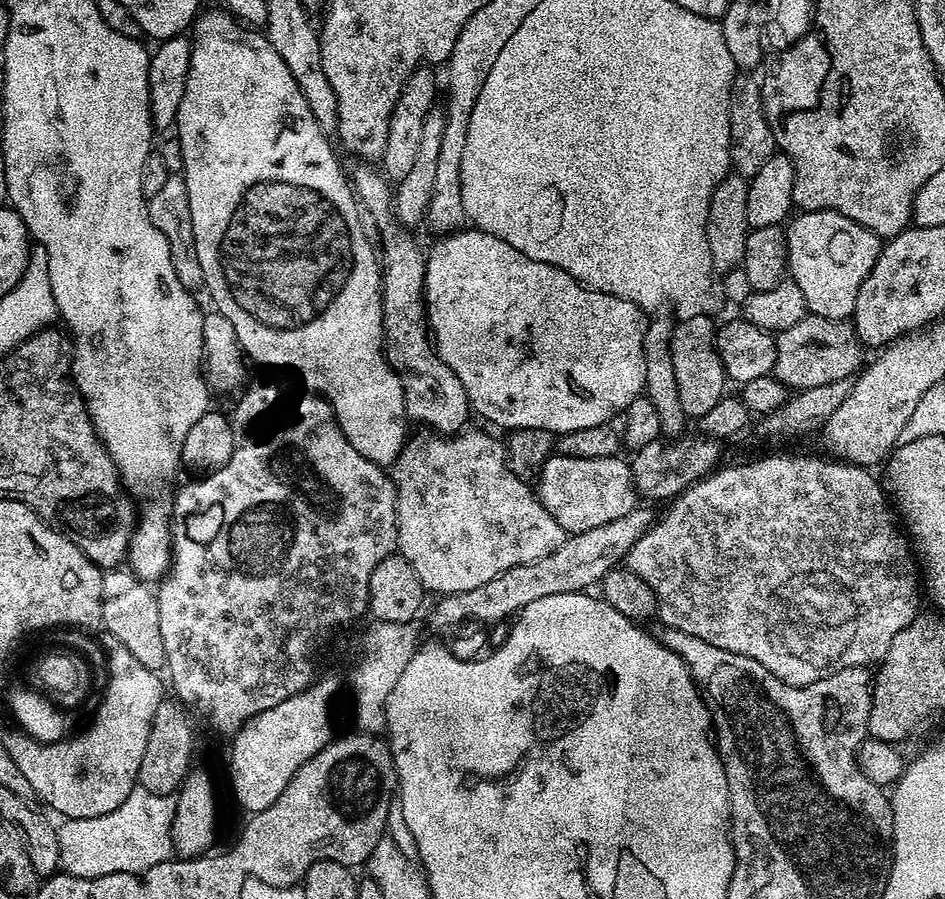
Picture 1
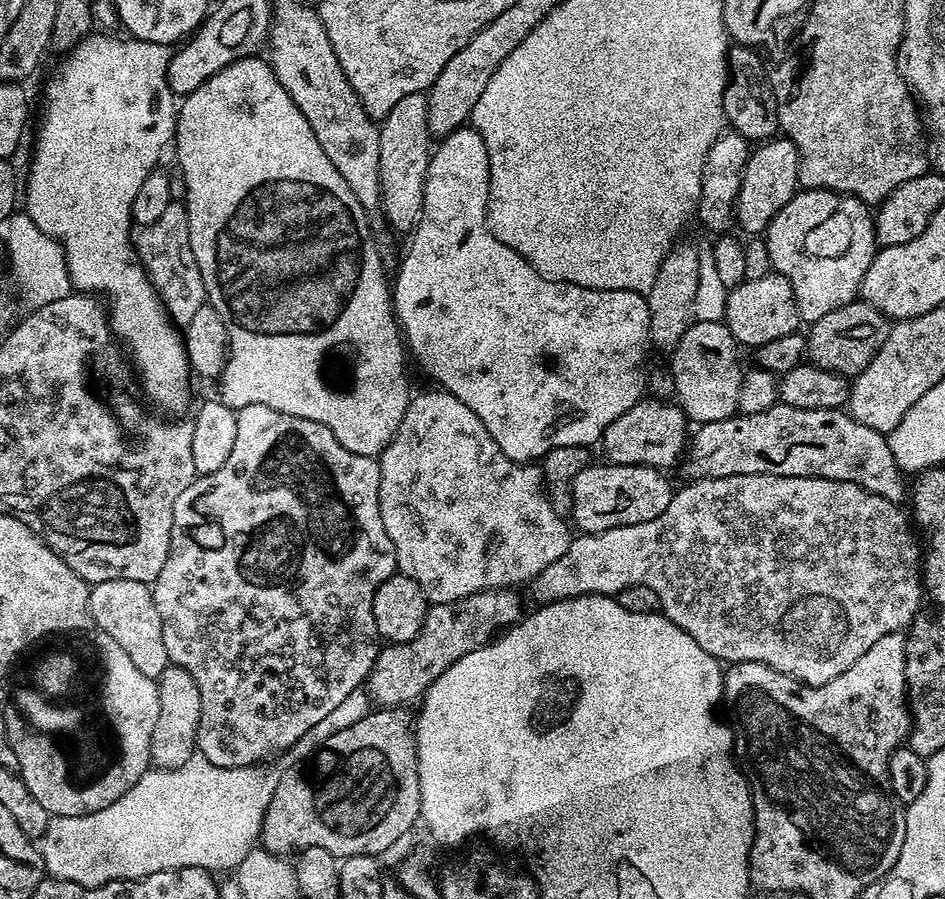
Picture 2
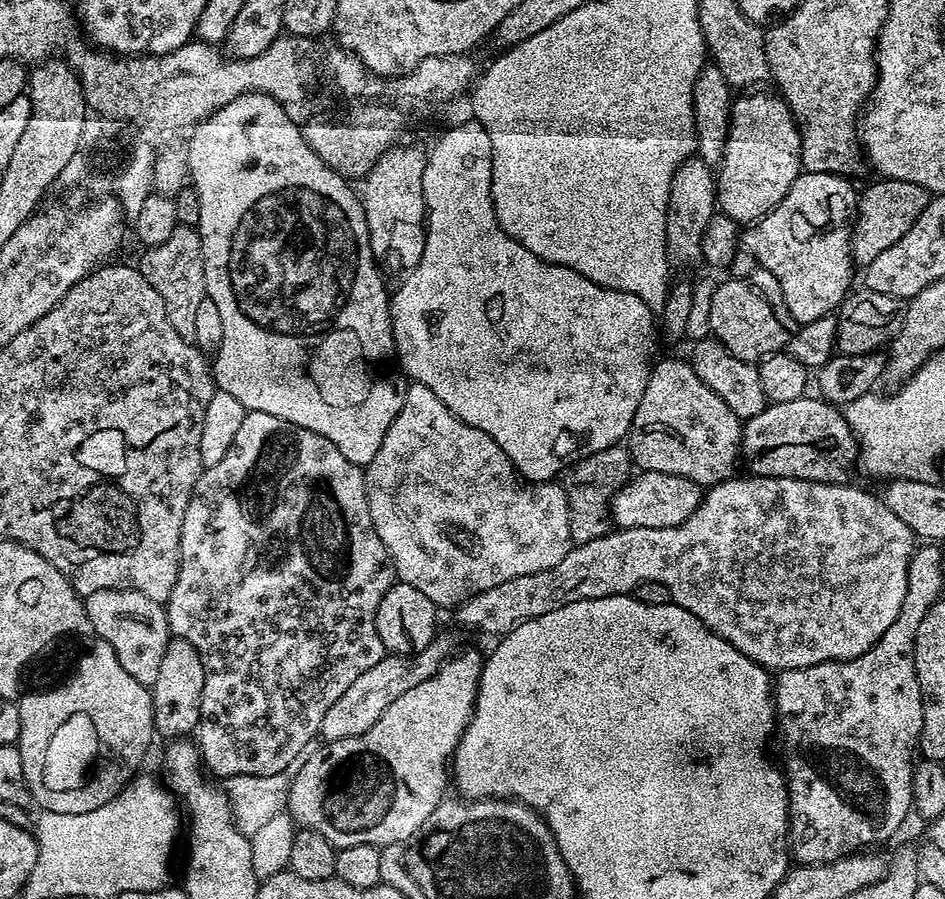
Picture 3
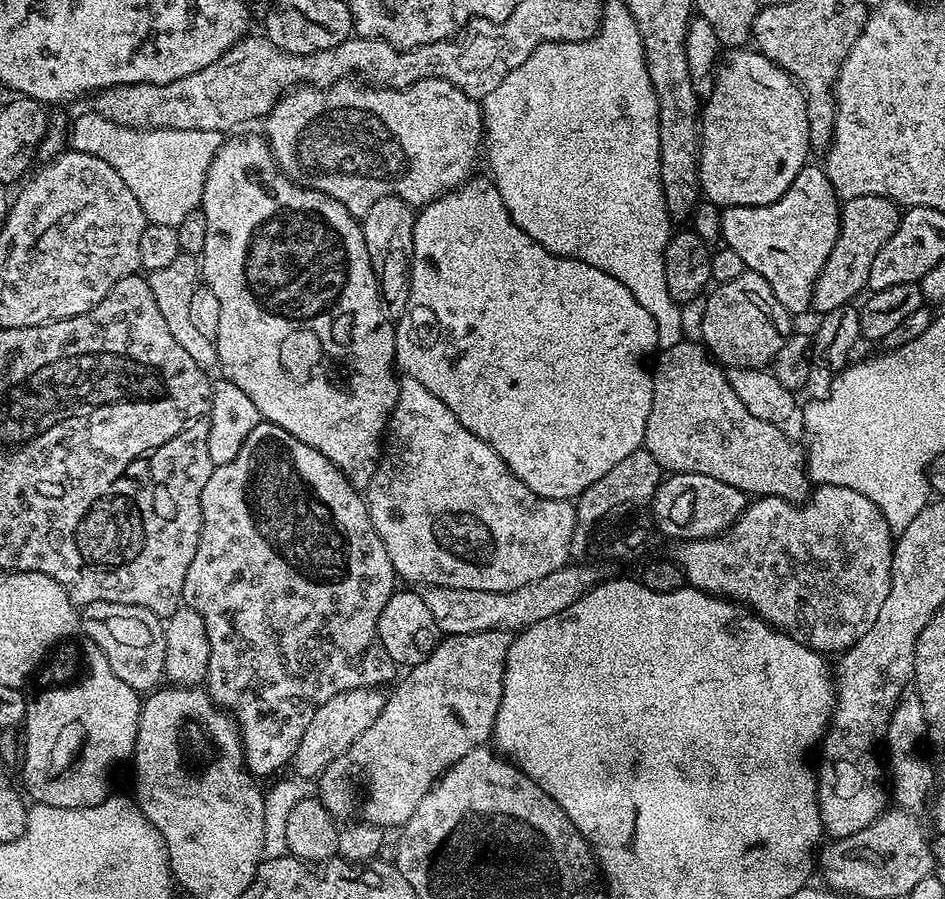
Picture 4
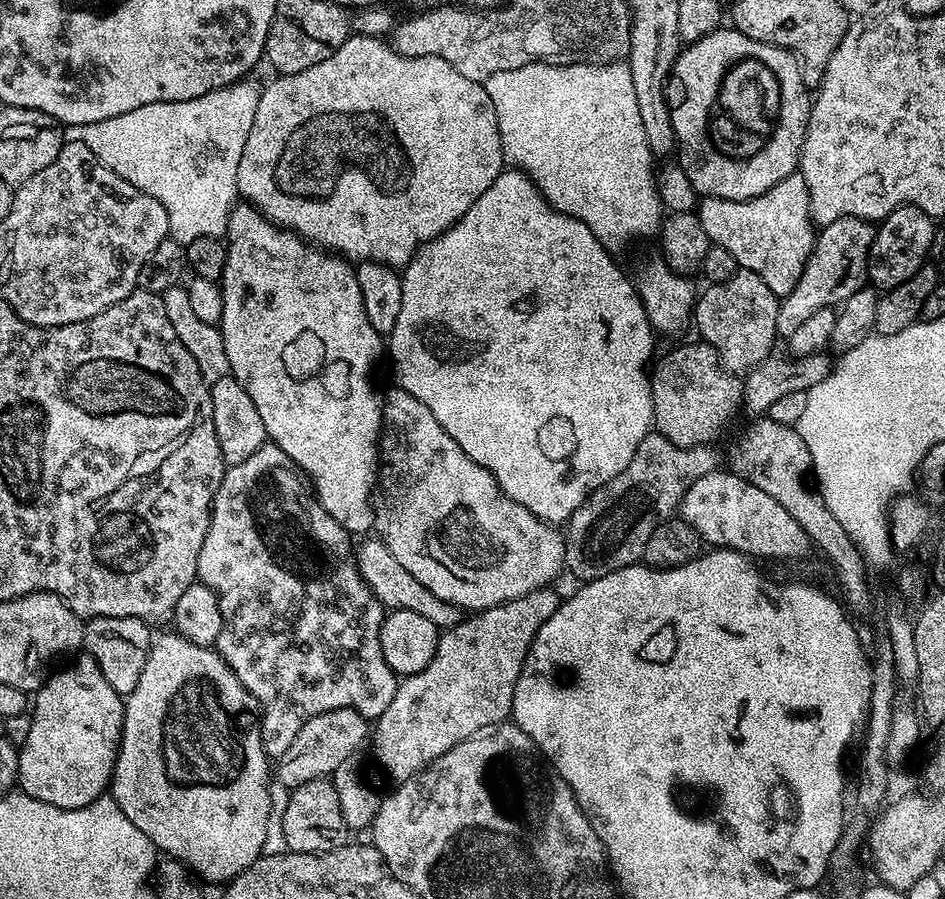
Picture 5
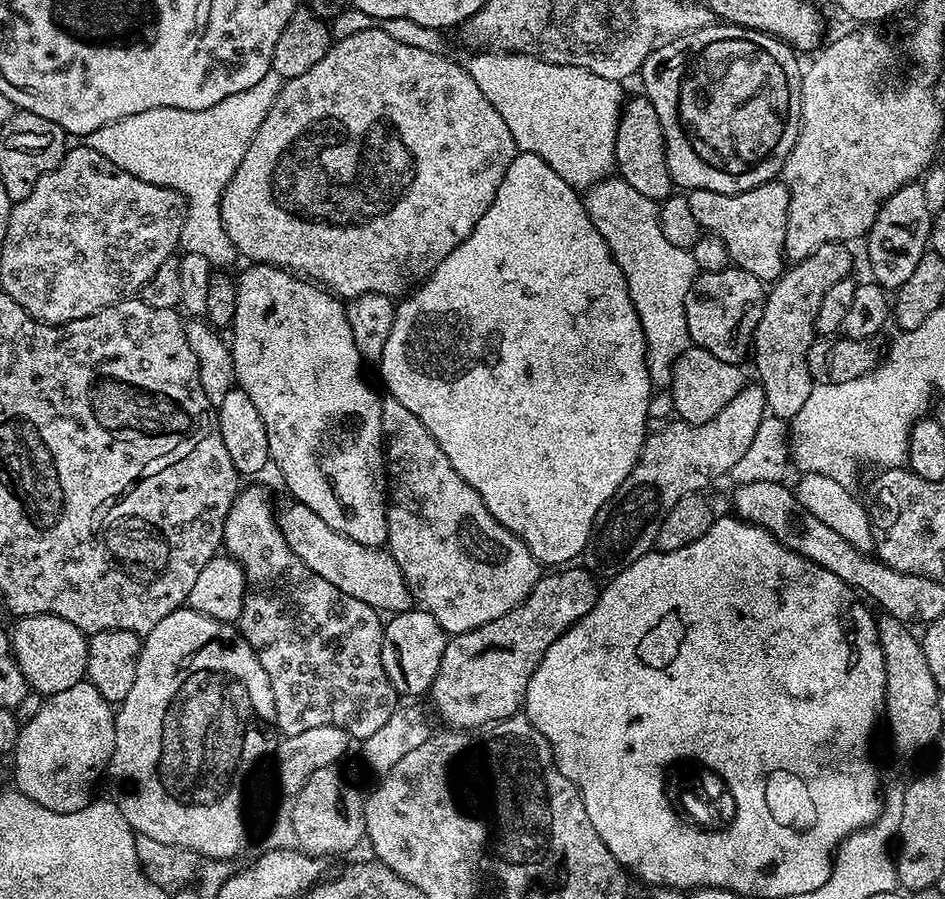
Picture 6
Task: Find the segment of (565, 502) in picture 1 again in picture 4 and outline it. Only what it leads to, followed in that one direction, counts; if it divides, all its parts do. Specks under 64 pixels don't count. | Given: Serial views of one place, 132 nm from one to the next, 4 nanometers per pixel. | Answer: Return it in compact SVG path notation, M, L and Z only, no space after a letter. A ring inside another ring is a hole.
M673 472L661 479L658 490L654 494L650 505L650 513L656 519L656 524L668 536L673 536L673 541L705 540L708 536L719 536L737 520L750 503L745 493L738 491L734 486L726 486L726 482L718 482L718 478L710 478L706 474L693 472Z

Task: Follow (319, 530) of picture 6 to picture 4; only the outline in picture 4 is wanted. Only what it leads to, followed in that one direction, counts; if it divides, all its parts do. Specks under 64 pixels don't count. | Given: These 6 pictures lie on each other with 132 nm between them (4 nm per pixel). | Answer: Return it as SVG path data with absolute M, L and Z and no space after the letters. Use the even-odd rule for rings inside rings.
M569 562L564 567L554 570L554 574L546 574L546 578L538 578L538 582L530 582L526 586L518 586L505 592L490 590L462 590L450 586L428 586L422 595L426 607L434 618L438 630L444 636L458 634L478 634L482 630L523 630L534 622L542 622L542 618L550 618L550 614L558 614L566 610L578 598L586 595L598 583L598 575L588 562Z

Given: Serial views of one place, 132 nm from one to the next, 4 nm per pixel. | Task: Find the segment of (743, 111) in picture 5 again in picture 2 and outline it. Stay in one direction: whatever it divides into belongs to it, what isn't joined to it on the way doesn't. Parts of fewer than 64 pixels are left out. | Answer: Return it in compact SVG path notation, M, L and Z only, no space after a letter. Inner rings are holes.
M787 138L765 140L751 149L742 174L742 186L736 199L735 223L741 233L749 232L752 238L767 233L772 220L784 212L786 202L794 198L800 182L800 155ZM744 231L744 232L743 232Z

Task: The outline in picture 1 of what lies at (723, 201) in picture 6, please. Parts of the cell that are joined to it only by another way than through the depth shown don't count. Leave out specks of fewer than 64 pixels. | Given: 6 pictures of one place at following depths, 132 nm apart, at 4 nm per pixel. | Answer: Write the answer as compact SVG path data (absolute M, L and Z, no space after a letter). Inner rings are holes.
M801 211L796 215L786 224L787 275L798 286L798 290L802 290L802 298L806 298L811 315L848 320L858 302L858 290L862 290L862 282L866 282L880 256L881 237L837 212Z

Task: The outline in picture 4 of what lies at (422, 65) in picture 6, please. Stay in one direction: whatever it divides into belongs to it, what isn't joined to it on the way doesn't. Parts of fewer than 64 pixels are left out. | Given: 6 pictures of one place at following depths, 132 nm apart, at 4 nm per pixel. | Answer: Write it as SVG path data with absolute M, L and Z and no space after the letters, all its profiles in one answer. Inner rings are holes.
M356 78L339 80L330 85L329 88L317 88L315 86L293 88L291 92L284 93L280 101L270 109L263 124L268 145L273 158L280 165L280 171L291 180L299 181L305 188L313 188L338 202L342 202L342 206L346 206L346 210L350 210L350 214L357 218L363 218L370 210L370 206L374 206L374 202L378 202L378 198L397 196L399 200L405 200L407 204L423 206L431 200L443 196L445 192L452 191L453 188L463 184L473 175L474 169L472 167L475 166L479 156L481 159L482 149L486 144L481 101L462 94L462 90L458 90L458 86L454 86L442 78L422 78L408 88L378 88Z

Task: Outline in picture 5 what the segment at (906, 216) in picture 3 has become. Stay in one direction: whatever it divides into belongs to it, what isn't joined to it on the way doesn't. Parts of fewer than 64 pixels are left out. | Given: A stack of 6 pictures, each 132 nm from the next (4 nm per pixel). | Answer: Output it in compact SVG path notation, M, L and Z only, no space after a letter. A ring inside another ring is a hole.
M843 216L838 218L838 222L823 225L817 231L816 245L802 270L802 278L798 278L798 286L780 300L781 317L792 316L791 327L797 328L810 318L810 314L818 314L818 310L823 308L836 308L844 303L847 296L865 287L868 255L875 237L876 228L862 218Z

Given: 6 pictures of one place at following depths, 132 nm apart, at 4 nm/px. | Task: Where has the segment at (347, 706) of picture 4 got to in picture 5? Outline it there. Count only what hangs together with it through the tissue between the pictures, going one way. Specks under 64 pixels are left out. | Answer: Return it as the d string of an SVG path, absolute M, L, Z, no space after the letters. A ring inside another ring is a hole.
M352 708L330 710L326 714L318 714L298 730L294 742L290 742L290 750L278 757L274 764L275 779L289 790L302 786L306 782L314 782L331 777L342 762L353 759L357 755L360 743L370 736L370 724L362 714Z

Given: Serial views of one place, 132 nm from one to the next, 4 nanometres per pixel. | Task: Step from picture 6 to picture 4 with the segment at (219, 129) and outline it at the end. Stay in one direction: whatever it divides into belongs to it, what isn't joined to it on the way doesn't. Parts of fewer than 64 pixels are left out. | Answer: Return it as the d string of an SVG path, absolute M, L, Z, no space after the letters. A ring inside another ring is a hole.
M88 110L73 124L71 121L66 140L71 151L92 152L118 170L118 178L130 186L130 194L138 198L148 223L176 229L186 214L201 207L206 174L218 154L222 136L214 130L127 128Z

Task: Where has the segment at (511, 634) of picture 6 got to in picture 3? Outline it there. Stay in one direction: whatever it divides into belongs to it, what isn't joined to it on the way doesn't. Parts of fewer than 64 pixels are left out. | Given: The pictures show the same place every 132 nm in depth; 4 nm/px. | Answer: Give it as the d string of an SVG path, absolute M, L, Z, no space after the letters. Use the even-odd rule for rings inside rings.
M457 651L449 656L444 665L433 676L426 678L426 682L414 686L414 690L406 690L406 694L402 694L402 698L390 702L390 706L386 706L382 718L378 718L378 722L374 722L374 726L370 726L370 730L366 730L362 734L354 734L350 738L321 743L319 745L321 748L317 752L315 750L309 751L306 764L302 770L298 771L298 776L293 779L289 788L286 807L287 813L300 828L318 830L318 834L322 834L322 838L326 838L337 850L346 846L362 846L363 844L385 846L384 844L401 843L400 845L403 845L416 835L416 831L420 829L422 822L426 822L426 818L430 818L430 814L434 814L436 807L446 798L447 792L444 791L450 788L450 757L456 751L456 746L464 731L468 729L468 723L472 720L473 712L476 711L476 695L480 689L480 675L484 669L485 657L479 656L476 652L459 652Z

